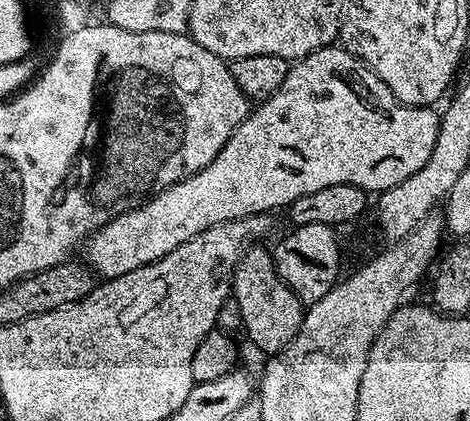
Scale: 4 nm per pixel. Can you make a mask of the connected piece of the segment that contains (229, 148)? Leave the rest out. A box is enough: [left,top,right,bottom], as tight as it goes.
[84,45,439,280]

